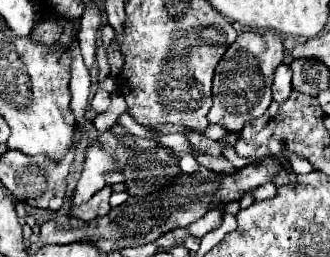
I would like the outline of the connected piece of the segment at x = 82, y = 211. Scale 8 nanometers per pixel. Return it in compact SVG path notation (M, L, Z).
M104 186L98 194L94 194L86 204L78 206L72 210L72 214L80 220L94 220L102 214L108 214L110 212L110 194L112 194L112 188L110 186Z

